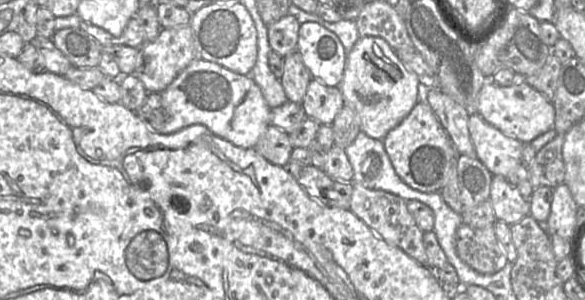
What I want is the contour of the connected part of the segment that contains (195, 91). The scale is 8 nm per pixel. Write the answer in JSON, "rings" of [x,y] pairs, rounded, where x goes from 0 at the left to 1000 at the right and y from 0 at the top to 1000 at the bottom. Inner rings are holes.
{"rings":[[[333,193],[275,310],[280,413],[272,443],[292,447],[326,417],[350,420],[364,447],[412,493],[434,493],[463,413],[463,360],[441,283],[422,250],[410,250],[368,210]]]}

